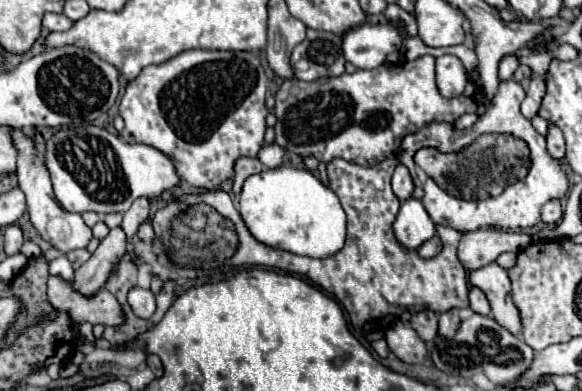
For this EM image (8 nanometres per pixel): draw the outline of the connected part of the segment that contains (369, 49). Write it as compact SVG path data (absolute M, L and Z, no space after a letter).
M365 23L357 29L351 29L343 35L343 55L349 63L353 63L355 67L359 69L375 69L379 65L385 63L385 57L393 51L397 51L403 43L403 37L401 37L401 31L403 29L403 23L379 23L379 25L371 25L371 23Z

